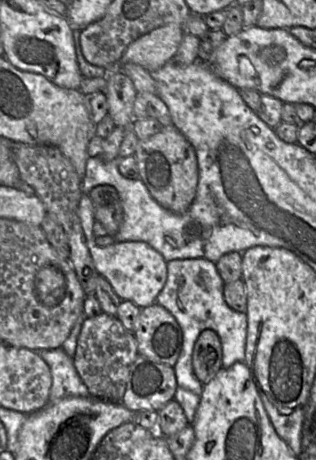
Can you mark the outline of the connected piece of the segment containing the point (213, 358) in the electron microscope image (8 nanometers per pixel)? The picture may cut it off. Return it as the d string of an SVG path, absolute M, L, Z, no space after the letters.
M203 330L192 351L192 366L196 378L205 385L222 369L222 346L218 334Z

